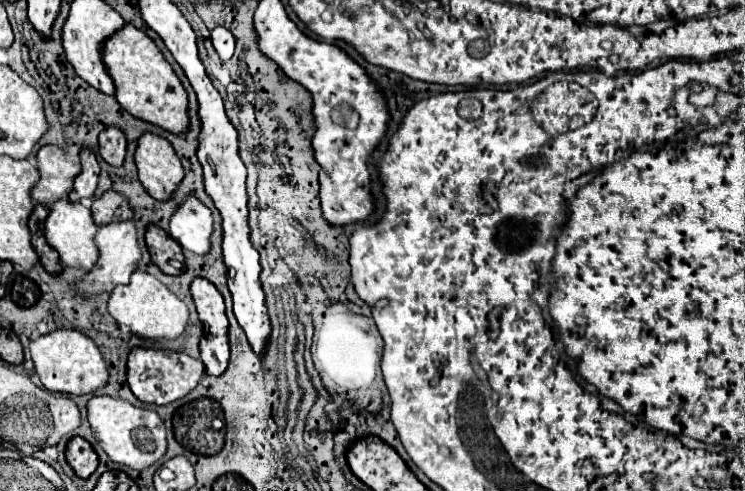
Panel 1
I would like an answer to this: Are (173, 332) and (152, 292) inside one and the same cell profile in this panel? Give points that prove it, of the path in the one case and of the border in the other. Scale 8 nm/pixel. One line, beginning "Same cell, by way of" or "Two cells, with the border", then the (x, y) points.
Same cell, by way of (161, 312)

